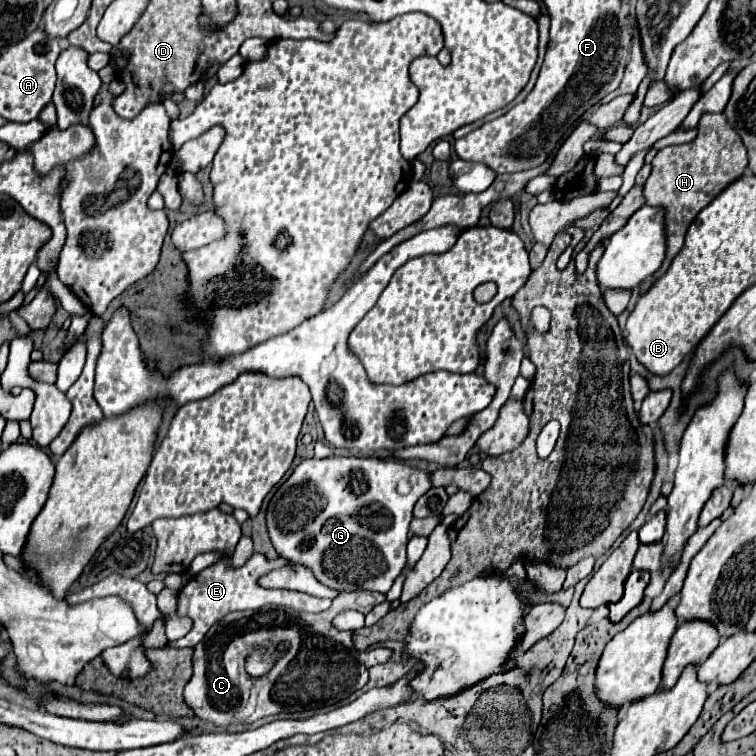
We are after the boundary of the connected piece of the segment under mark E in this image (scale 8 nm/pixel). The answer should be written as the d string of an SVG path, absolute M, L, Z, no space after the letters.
M253 554L245 566L233 570L229 564L229 558L221 560L217 566L211 566L209 570L203 570L201 574L195 576L195 580L191 580L189 584L185 584L185 588L179 592L179 608L177 612L181 616L189 616L193 620L193 630L177 640L177 642L169 642L169 648L183 648L183 646L195 646L203 640L203 636L207 634L207 630L221 620L225 614L235 612L235 610L257 610L265 604L277 604L277 606L287 606L299 612L323 612L331 606L329 600L325 598L315 598L309 594L301 594L301 592L289 592L289 590L267 590L261 588L257 584L261 574L267 574L269 570L283 566L287 560L277 558L277 560L267 560L263 554Z

